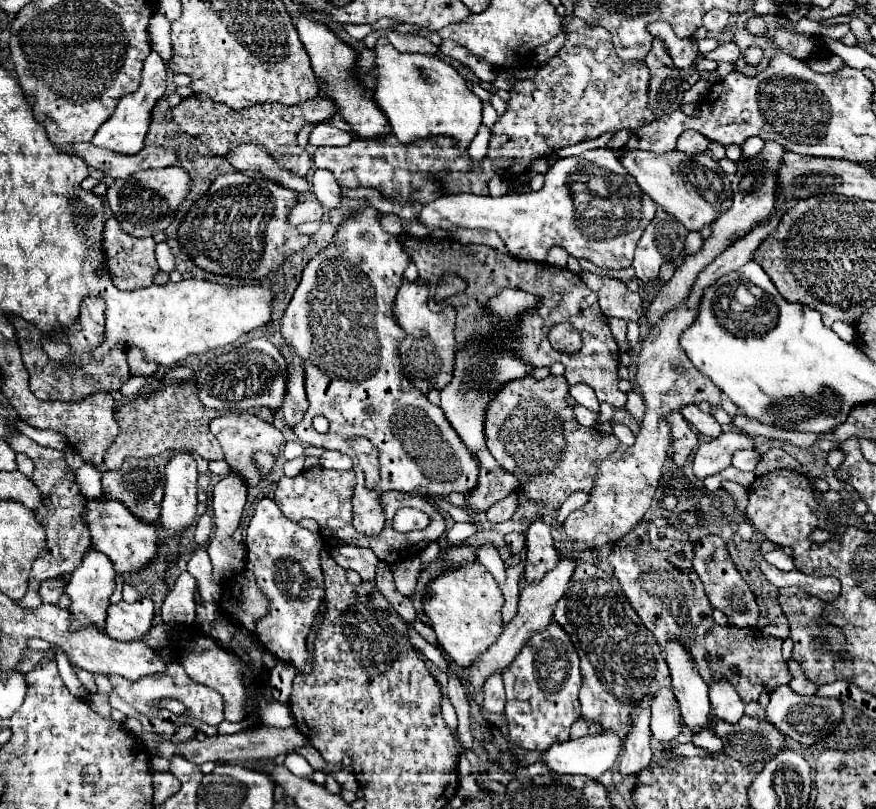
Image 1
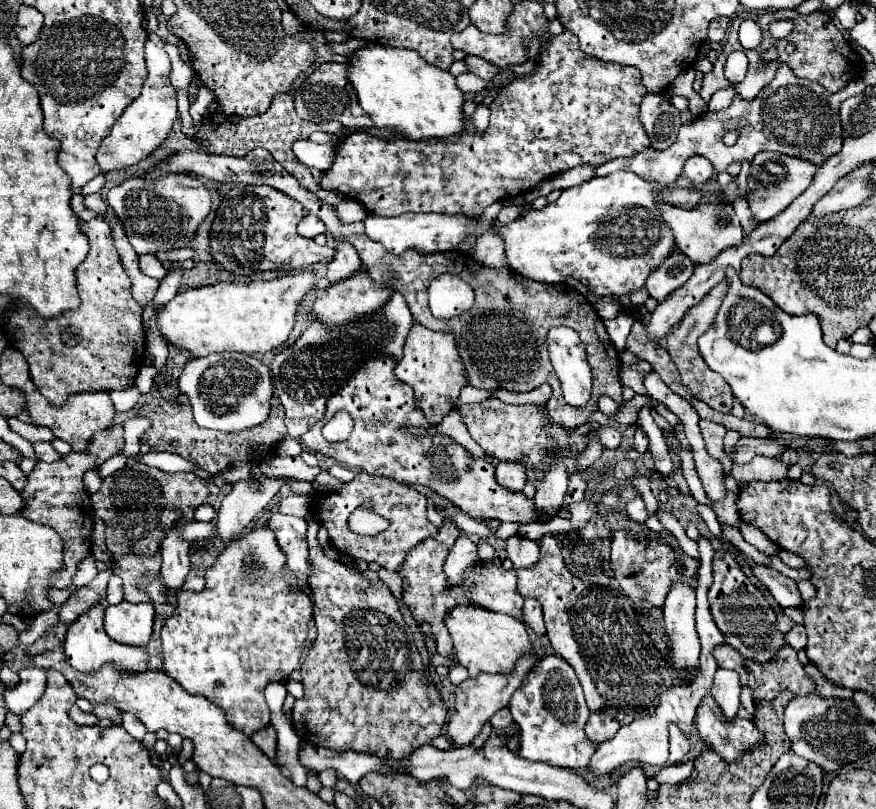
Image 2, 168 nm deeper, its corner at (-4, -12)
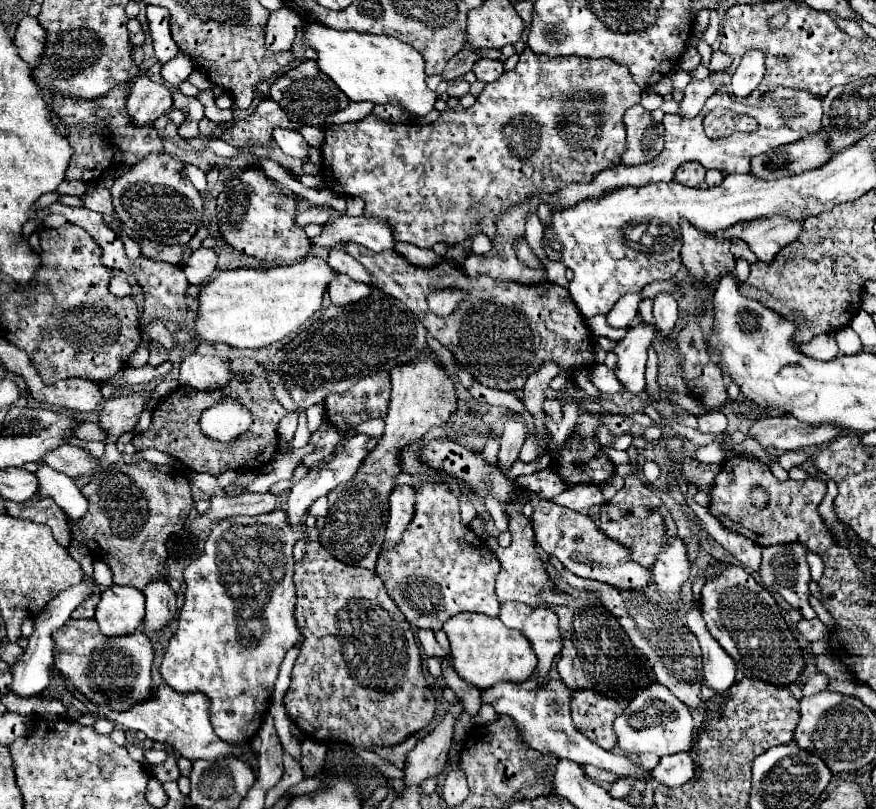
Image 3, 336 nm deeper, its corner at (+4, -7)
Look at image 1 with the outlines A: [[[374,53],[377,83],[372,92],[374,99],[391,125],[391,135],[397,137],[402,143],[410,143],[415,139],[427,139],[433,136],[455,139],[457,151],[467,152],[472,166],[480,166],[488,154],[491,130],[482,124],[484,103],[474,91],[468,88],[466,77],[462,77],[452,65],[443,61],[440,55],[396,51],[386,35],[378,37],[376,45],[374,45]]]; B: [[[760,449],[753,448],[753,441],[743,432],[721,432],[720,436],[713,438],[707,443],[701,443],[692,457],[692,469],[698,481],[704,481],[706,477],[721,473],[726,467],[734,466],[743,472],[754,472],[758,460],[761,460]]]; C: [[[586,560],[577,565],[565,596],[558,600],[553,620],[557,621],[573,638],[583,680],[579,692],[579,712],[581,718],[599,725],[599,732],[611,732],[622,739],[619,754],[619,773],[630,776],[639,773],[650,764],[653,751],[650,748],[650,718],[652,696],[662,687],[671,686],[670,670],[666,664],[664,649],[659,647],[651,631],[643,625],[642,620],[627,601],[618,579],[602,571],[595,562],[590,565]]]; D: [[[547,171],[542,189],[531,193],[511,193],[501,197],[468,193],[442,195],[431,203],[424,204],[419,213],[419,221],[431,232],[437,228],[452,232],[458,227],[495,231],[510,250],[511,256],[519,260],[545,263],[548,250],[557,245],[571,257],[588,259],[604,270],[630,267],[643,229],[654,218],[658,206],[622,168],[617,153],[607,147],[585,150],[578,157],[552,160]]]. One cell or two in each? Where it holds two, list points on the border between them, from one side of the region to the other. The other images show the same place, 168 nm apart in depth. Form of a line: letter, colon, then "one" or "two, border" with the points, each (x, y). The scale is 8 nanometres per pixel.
A: two, border (482, 124), (469, 143), (467, 151)
B: two, border (752, 448), (738, 449), (731, 457), (731, 465)
C: two, border (648, 709), (645, 706), (637, 705), (629, 713), (629, 728), (623, 739)
D: one

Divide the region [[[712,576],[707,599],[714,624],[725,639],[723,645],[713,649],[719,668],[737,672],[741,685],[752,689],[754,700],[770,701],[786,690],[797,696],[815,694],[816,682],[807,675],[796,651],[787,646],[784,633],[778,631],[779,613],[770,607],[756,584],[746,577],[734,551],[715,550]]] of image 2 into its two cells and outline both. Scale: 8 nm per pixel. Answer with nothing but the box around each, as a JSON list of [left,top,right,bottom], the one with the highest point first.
[[707,550,787,664],[713,642,816,700]]

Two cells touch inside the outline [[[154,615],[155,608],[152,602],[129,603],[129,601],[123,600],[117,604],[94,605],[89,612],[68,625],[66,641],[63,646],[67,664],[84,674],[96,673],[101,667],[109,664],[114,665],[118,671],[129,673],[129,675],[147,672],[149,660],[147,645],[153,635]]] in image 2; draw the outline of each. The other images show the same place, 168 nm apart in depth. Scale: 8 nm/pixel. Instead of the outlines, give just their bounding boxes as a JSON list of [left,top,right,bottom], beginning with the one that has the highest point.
[[104,602,154,647],[63,603,149,675]]

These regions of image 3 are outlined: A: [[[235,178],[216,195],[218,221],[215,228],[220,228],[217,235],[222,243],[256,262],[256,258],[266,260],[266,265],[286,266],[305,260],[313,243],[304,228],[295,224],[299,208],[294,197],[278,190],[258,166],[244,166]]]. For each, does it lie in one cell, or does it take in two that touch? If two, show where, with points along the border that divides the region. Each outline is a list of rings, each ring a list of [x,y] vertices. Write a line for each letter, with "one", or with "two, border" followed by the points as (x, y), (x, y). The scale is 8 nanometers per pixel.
A: one

